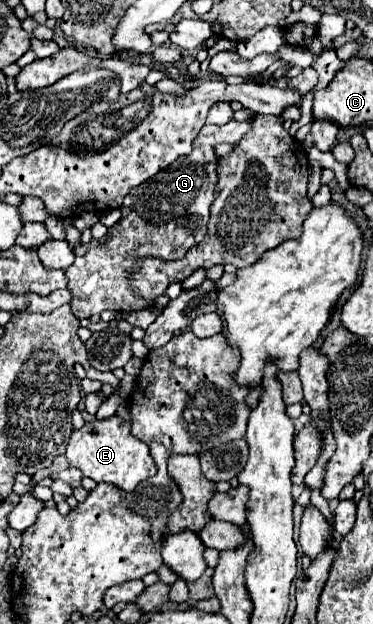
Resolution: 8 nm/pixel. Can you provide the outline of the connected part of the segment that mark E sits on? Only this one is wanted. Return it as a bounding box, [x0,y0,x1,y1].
[65,415,157,491]

